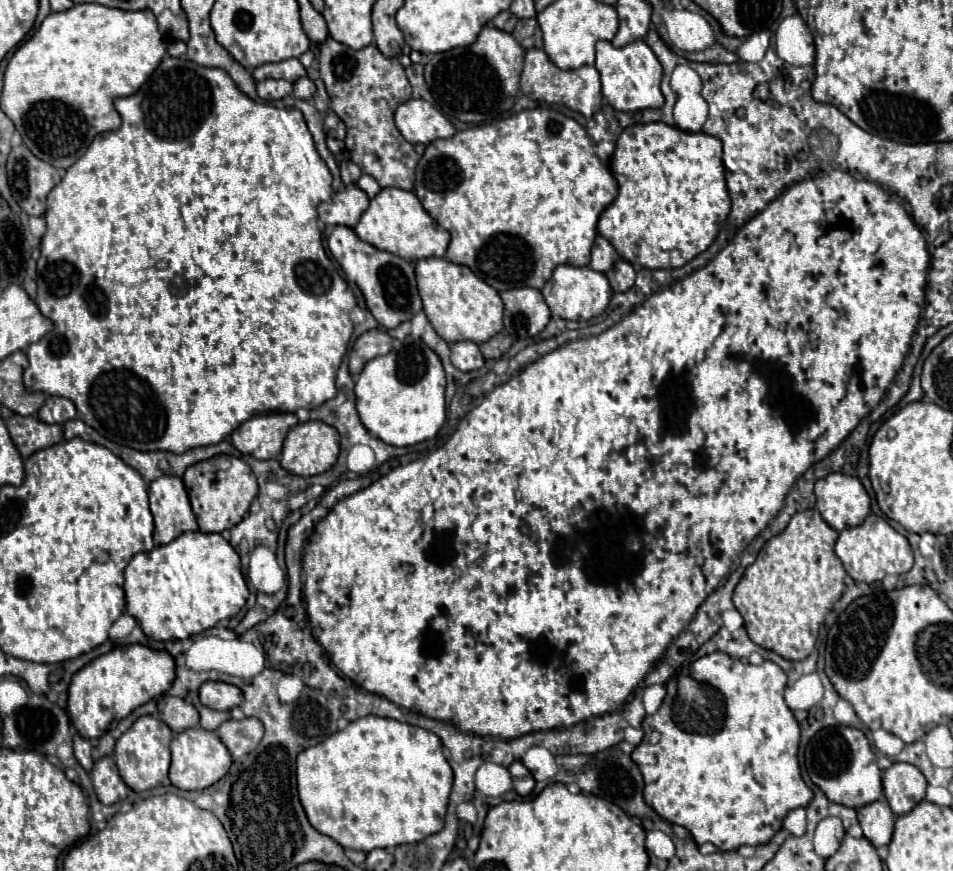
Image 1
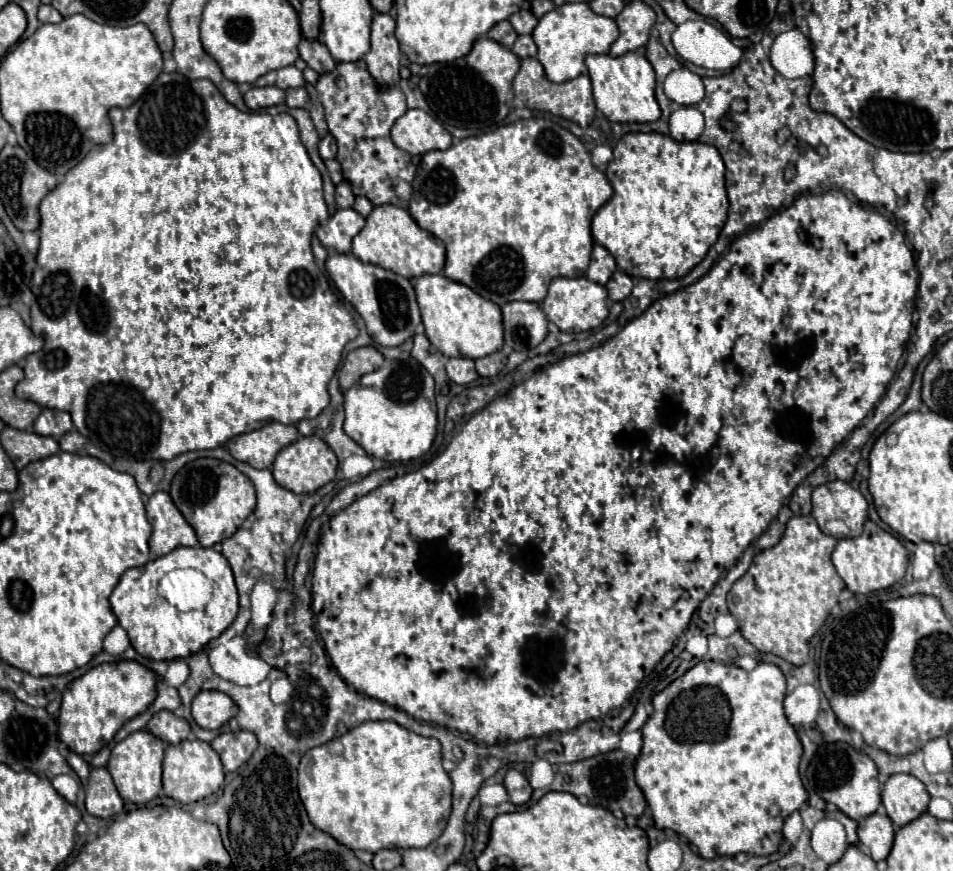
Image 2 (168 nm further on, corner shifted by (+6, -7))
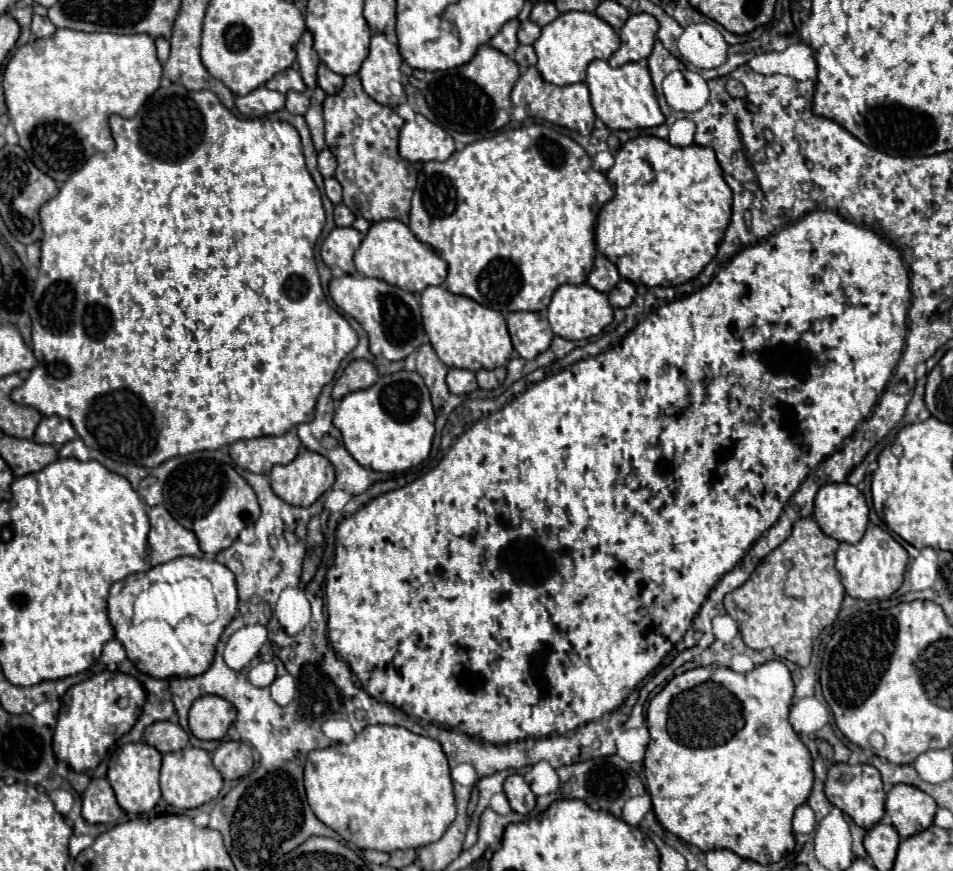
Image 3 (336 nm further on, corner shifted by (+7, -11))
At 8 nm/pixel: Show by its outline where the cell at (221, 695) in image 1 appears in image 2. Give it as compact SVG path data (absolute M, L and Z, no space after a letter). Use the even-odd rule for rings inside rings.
M200 691L192 701L192 717L202 729L220 729L236 713L236 703L220 691Z

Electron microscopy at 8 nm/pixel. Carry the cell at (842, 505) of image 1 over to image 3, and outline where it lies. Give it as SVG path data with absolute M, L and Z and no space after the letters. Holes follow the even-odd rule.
M827 483L815 497L815 519L825 535L845 543L857 543L869 523L869 507L863 493L849 483Z

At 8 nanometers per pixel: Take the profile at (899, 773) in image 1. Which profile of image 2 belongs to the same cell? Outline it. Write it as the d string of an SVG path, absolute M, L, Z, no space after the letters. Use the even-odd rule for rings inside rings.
M890 775L890 779L884 783L882 789L882 803L888 811L888 817L896 827L904 827L910 821L918 819L922 813L926 813L930 795L922 781L918 781L914 775Z

